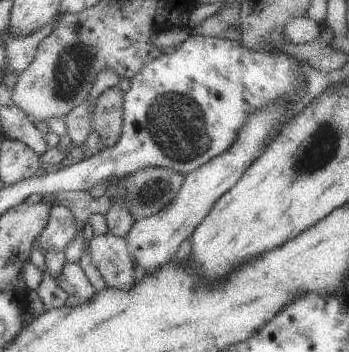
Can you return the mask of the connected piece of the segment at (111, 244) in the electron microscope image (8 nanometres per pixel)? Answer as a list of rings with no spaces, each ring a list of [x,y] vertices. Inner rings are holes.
[[[109,234],[89,244],[92,262],[100,272],[107,287],[126,289],[132,287],[139,275],[132,262],[124,237],[112,239]]]

